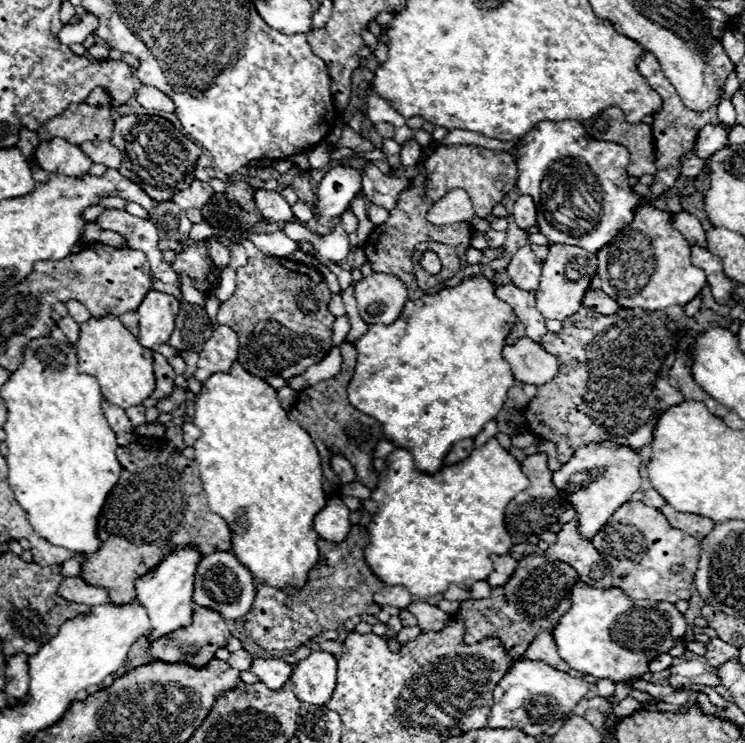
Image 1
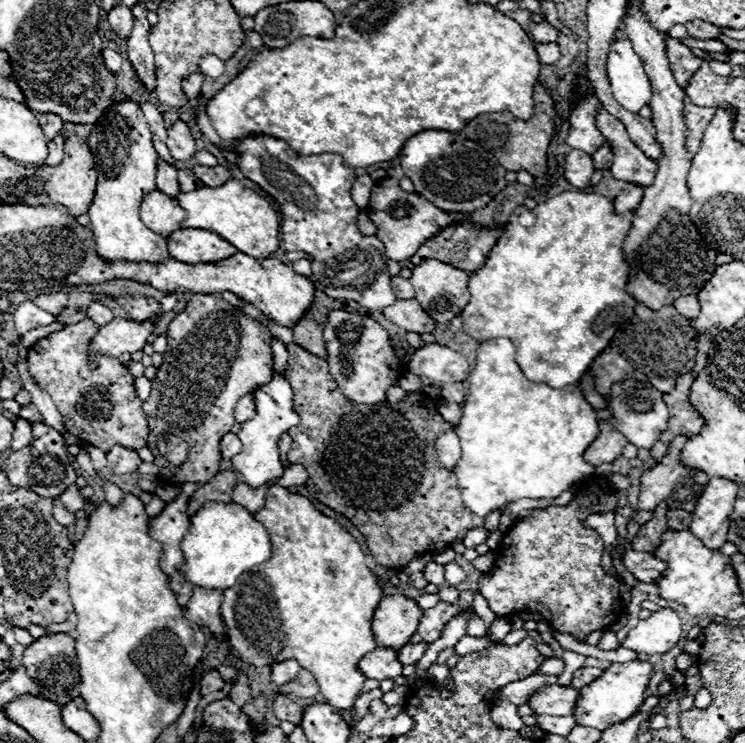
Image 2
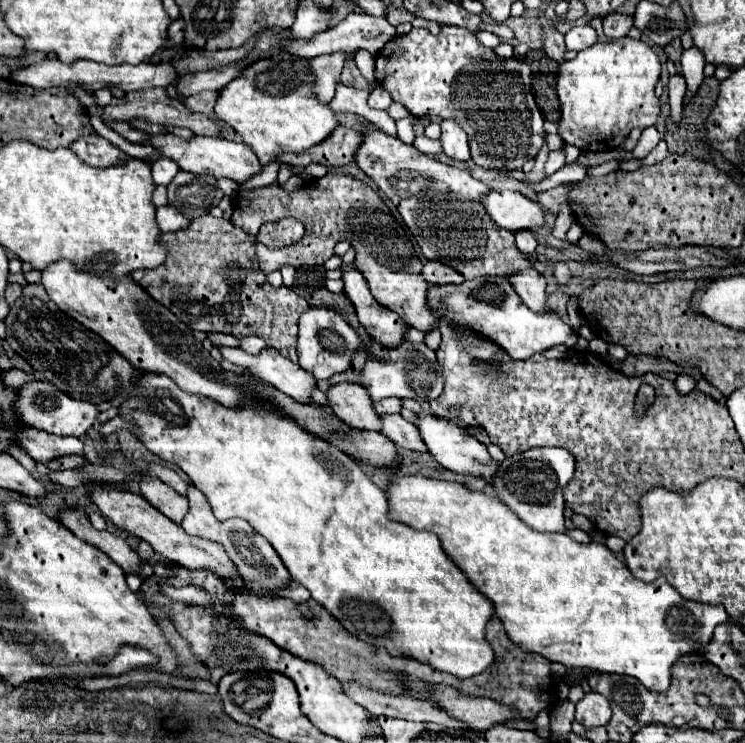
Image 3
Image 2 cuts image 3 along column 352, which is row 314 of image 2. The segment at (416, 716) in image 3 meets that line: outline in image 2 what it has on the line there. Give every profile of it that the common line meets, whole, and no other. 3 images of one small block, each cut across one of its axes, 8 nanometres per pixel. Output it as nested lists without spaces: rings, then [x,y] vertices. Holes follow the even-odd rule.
[[[680,296],[680,300],[676,300],[674,308],[686,316],[686,318],[698,318],[700,316],[700,302],[698,302],[698,296]]]

